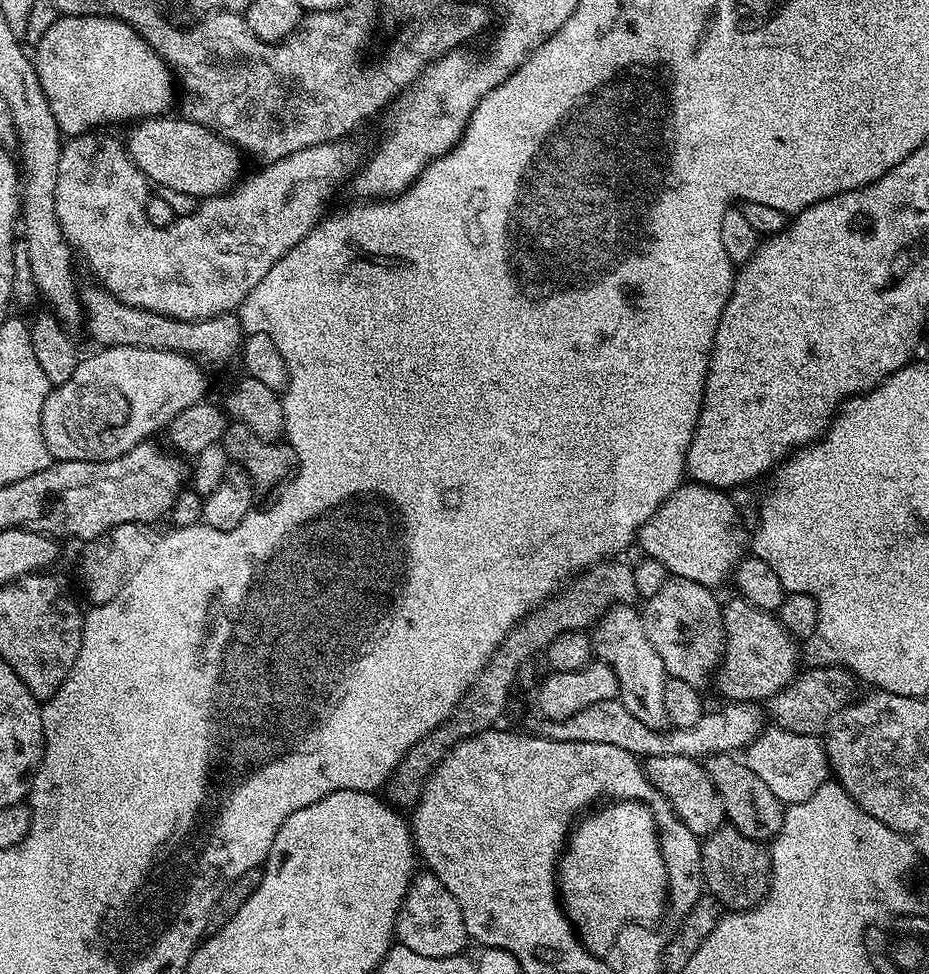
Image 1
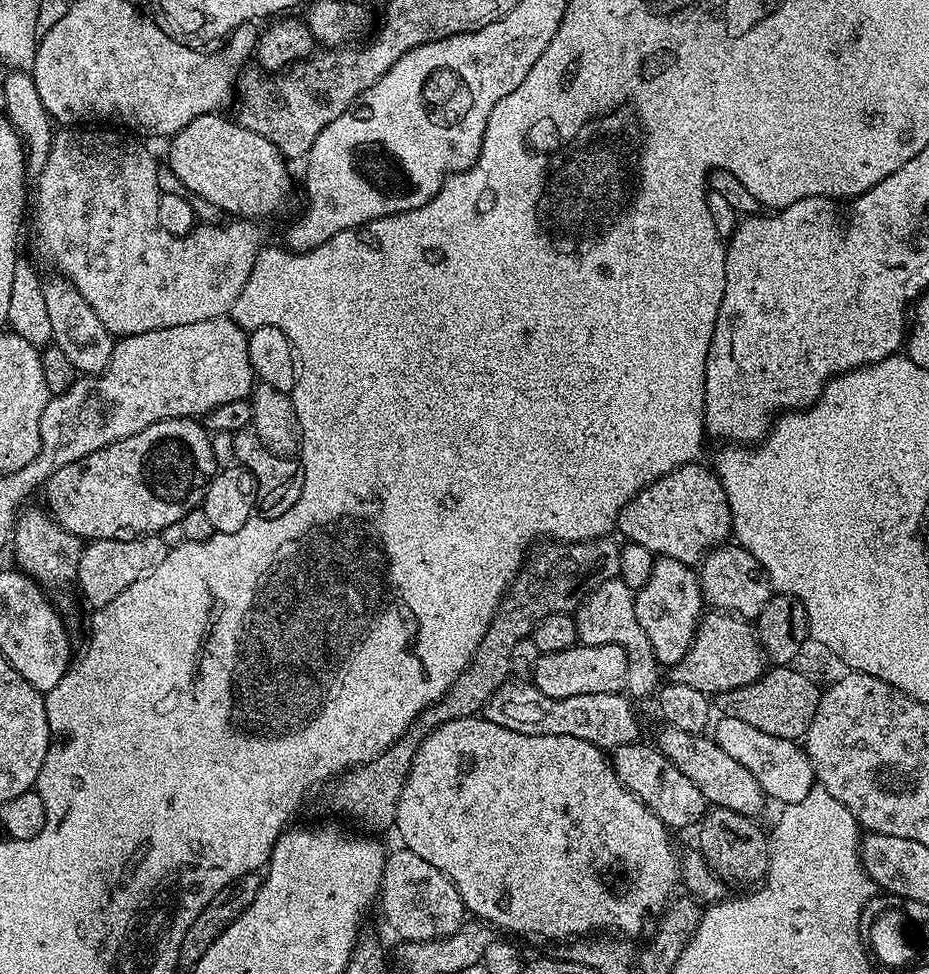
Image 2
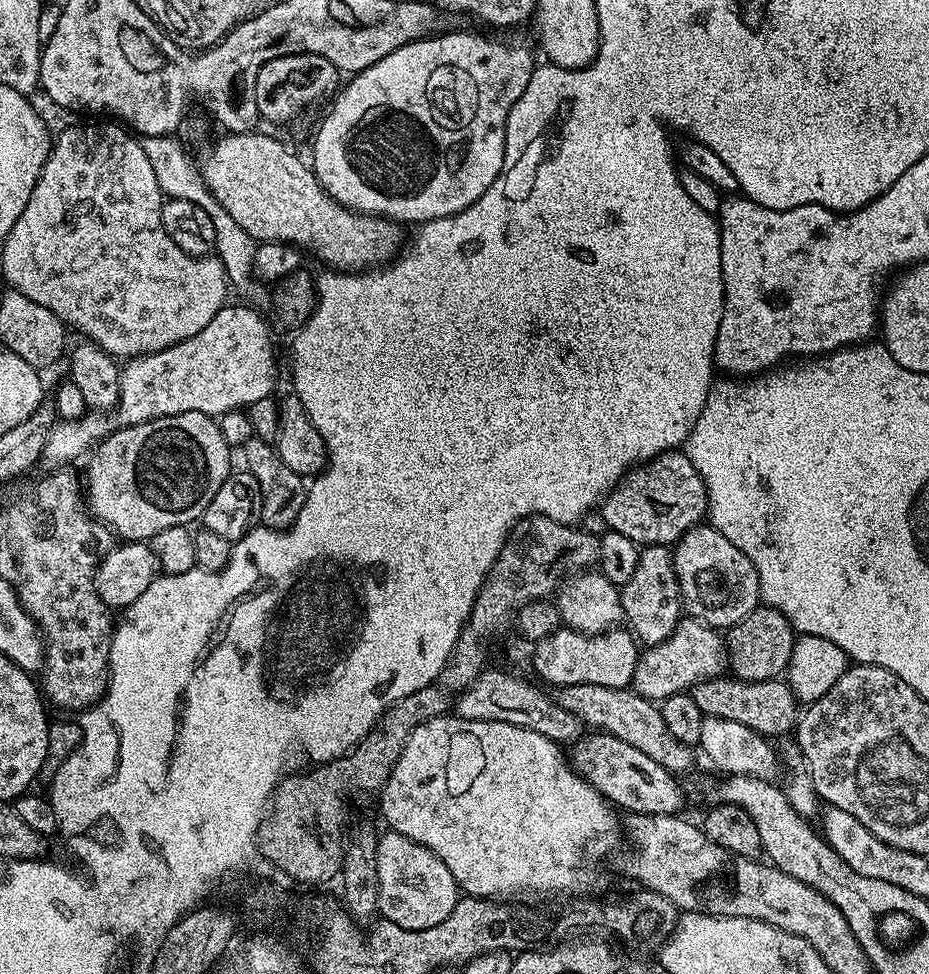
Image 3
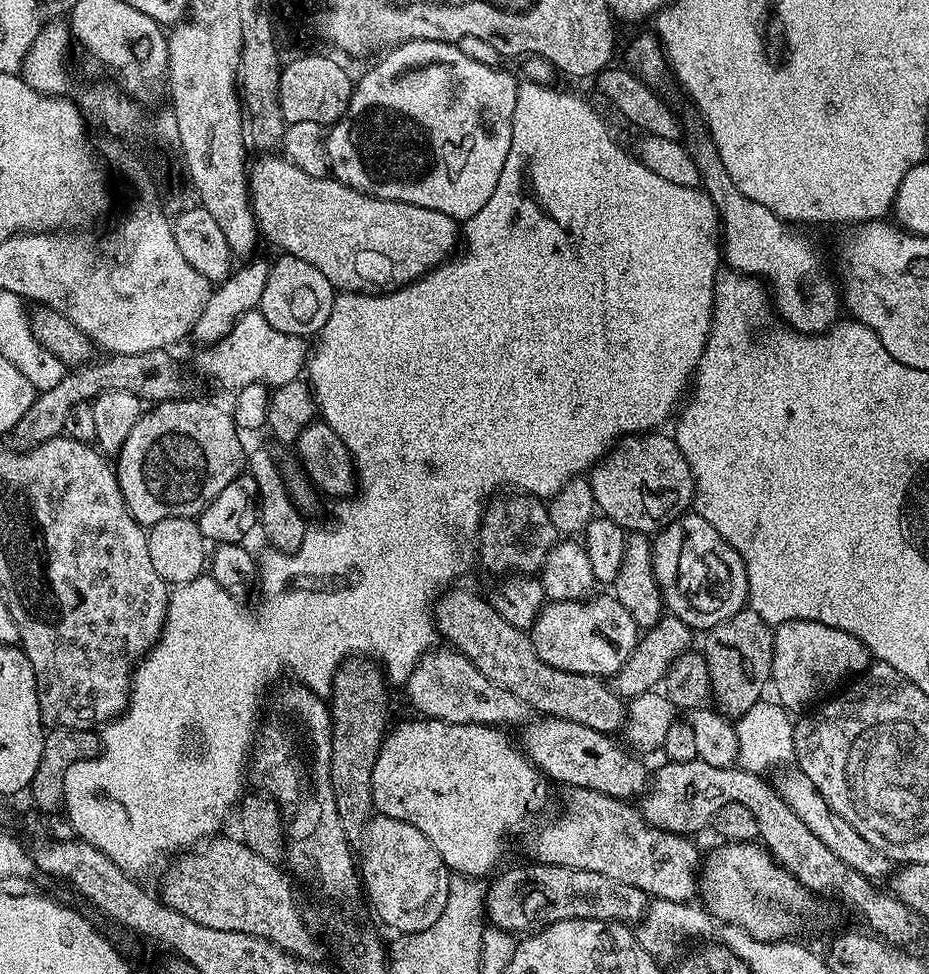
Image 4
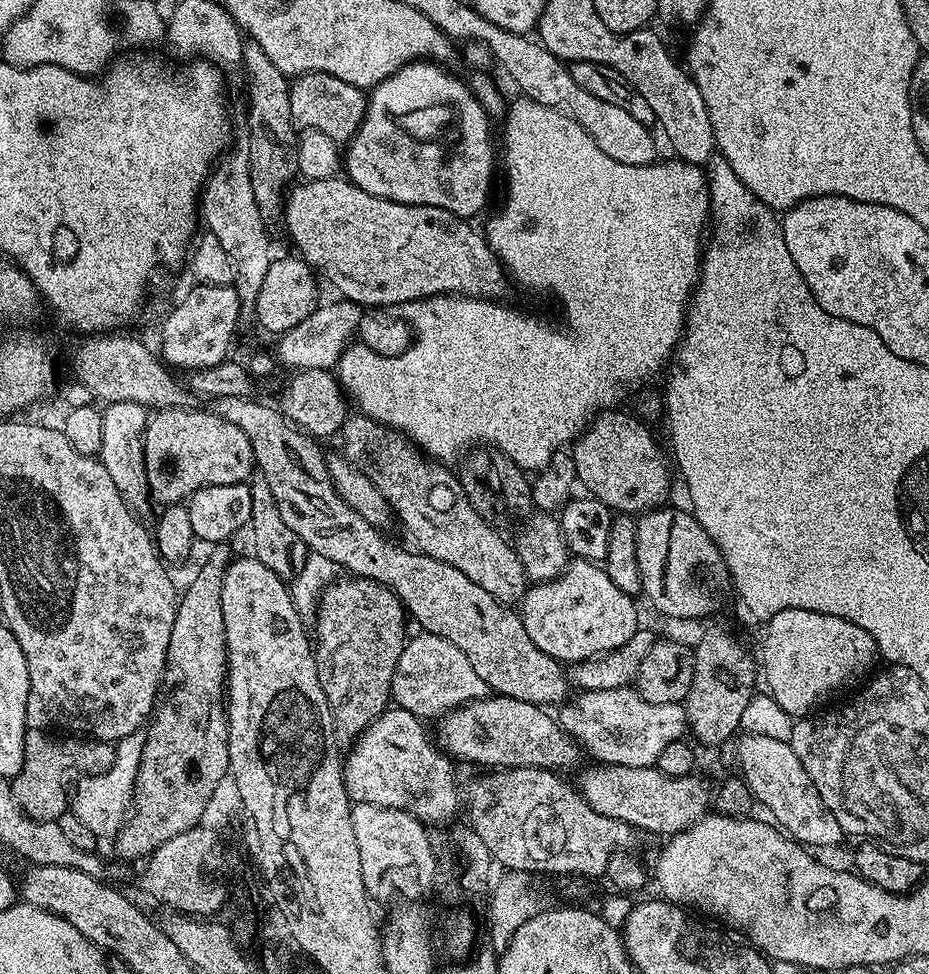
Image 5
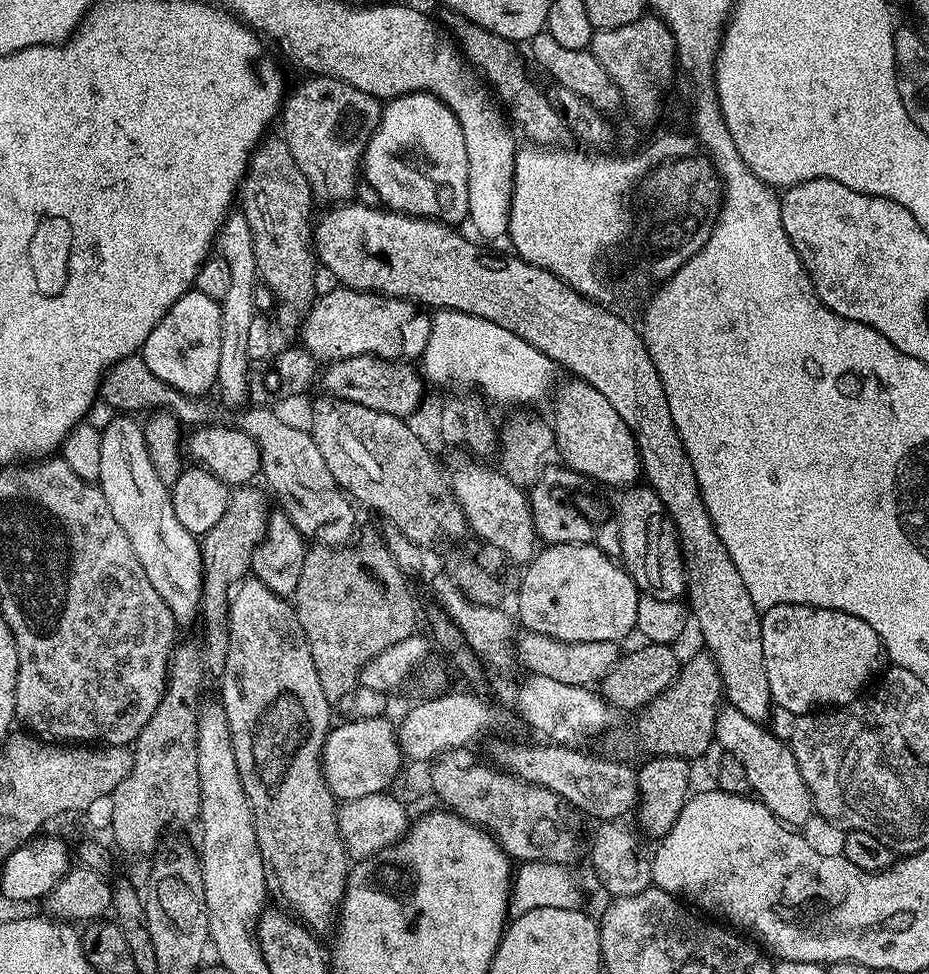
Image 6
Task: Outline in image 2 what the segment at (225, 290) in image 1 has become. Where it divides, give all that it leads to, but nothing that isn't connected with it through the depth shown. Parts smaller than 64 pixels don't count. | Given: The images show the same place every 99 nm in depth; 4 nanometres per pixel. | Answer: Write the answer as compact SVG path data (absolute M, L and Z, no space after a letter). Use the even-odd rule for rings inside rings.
M64 126L53 135L50 146L50 158L46 158L46 166L42 166L40 175L35 177L36 184L36 248L53 264L55 271L64 279L69 280L90 302L94 314L102 318L102 326L111 332L113 337L146 334L150 330L162 330L170 326L186 326L190 322L206 322L219 316L231 313L238 294L242 294L242 286L246 286L246 278L250 278L250 270L256 261L256 253L265 243L260 233L261 225L249 222L243 218L232 218L229 224L204 224L192 229L186 236L166 234L162 226L158 226L158 198L162 191L160 176L156 173L156 160L136 140L127 140L125 133L120 130L107 132L104 126Z

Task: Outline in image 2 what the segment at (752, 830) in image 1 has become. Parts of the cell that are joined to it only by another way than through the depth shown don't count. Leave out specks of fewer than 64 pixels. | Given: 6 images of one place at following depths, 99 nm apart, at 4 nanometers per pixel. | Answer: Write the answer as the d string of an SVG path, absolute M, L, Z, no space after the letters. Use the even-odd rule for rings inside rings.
M671 726L661 729L658 741L660 752L670 758L674 766L678 766L678 770L682 770L682 774L686 774L686 778L690 778L694 786L698 786L698 790L702 790L709 805L734 810L743 816L759 817L766 797L762 786L758 786L758 778L754 778L754 774L750 774L746 766L741 766L734 758L730 758L730 754L726 754L726 750L722 750L722 746L711 735L678 730Z

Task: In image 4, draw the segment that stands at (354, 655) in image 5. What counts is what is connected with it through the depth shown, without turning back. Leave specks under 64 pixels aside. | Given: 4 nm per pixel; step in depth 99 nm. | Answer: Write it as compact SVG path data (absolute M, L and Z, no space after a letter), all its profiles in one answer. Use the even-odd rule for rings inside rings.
M349 658L340 665L332 679L330 711L332 713L332 761L330 782L334 786L334 806L342 818L348 843L356 846L363 841L364 831L372 821L372 775L374 762L384 743L388 724L388 688L379 663L368 658Z

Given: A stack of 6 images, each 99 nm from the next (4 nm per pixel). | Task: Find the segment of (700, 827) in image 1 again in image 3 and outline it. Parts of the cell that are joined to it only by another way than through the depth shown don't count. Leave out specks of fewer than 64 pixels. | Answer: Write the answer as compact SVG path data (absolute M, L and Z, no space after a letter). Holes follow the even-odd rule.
M597 731L594 736L585 735L583 738L575 741L570 748L570 763L575 768L576 773L590 782L590 786L594 786L596 790L605 796L609 804L617 809L623 810L625 813L635 814L666 814L671 816L681 811L680 807L684 804L684 792L680 789L680 784L673 773L666 770L666 766L658 766L658 762L654 762L654 758L642 754L642 750L638 750L635 746L630 746L630 742L622 742L622 738L614 738L607 732Z

